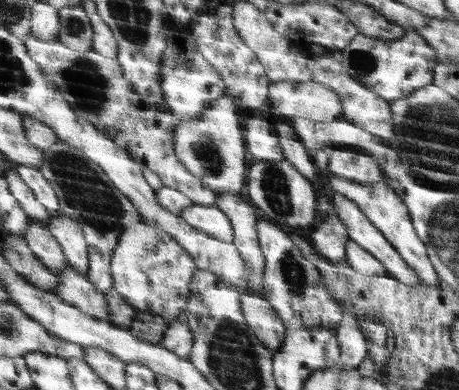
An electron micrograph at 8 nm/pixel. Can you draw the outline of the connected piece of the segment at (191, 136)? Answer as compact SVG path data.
M222 97L210 103L208 111L200 115L198 121L178 121L173 135L173 147L178 160L186 165L190 174L198 177L205 187L216 193L232 192L238 194L246 183L246 149L242 141L240 121L232 103L232 97Z

